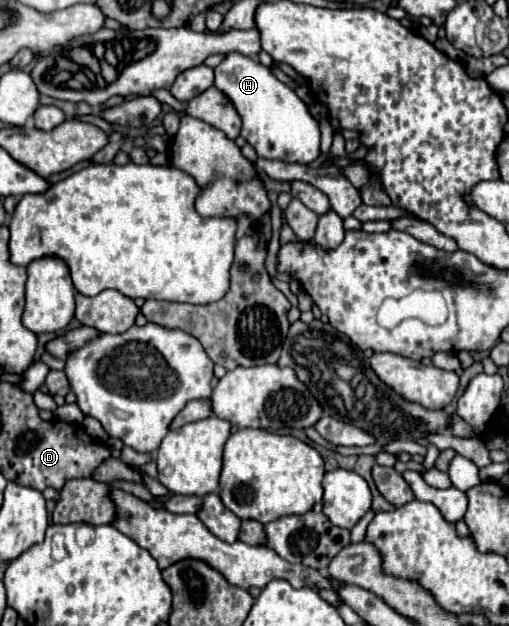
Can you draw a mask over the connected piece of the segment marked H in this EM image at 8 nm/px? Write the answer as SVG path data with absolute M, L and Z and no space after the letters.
M229 53L215 67L215 87L235 105L243 121L241 135L255 147L259 157L285 163L311 163L319 157L321 133L317 119L295 91L281 83L269 67L251 57Z

